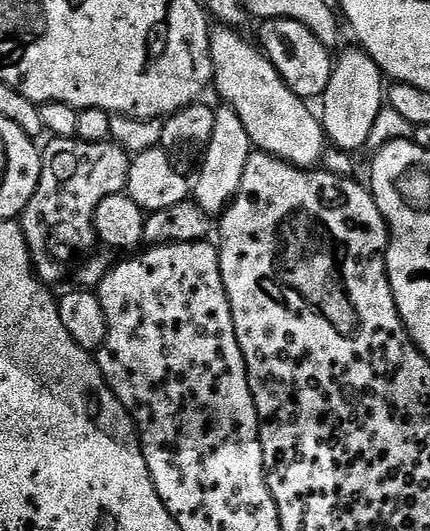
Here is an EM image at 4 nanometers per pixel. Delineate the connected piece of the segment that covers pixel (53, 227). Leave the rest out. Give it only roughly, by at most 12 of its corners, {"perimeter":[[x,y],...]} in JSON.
{"perimeter":[[53,138],[19,223],[33,270],[61,284],[98,243],[93,215],[129,186],[115,143]]}

